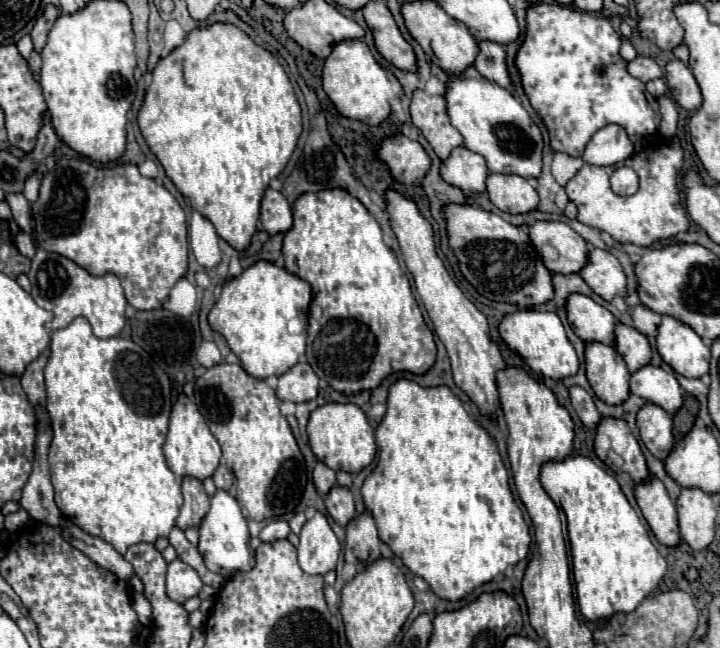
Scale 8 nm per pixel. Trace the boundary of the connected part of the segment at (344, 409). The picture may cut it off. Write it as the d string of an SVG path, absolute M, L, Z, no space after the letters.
M326 403L314 409L308 421L308 441L314 455L334 471L358 473L370 465L376 455L376 441L370 419L354 403Z

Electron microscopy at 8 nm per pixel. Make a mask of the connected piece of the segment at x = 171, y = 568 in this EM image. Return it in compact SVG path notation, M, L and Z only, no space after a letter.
M178 557L168 565L168 575L166 575L168 597L174 599L176 603L184 603L186 599L198 595L202 585L204 583L200 575L190 565L182 563Z

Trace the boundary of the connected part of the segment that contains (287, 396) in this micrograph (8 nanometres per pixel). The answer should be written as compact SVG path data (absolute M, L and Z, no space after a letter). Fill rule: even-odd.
M296 363L292 369L278 377L276 395L280 401L304 403L318 395L318 375L314 375L310 363Z

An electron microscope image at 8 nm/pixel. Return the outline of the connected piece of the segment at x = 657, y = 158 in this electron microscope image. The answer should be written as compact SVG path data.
M678 137L662 139L646 145L642 151L620 161L618 167L632 167L640 179L640 187L634 195L622 197L610 189L610 175L614 167L596 167L584 163L578 175L568 181L566 195L578 207L578 221L610 233L618 243L632 243L636 247L650 247L654 241L674 239L678 233L690 229L690 217L682 207L680 177L684 167L684 149Z

